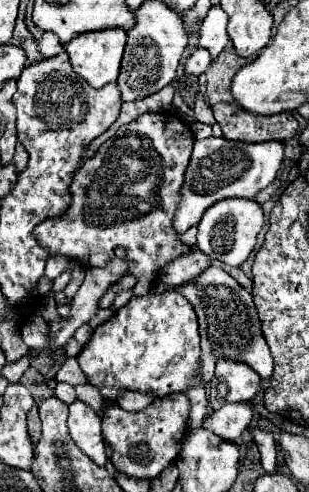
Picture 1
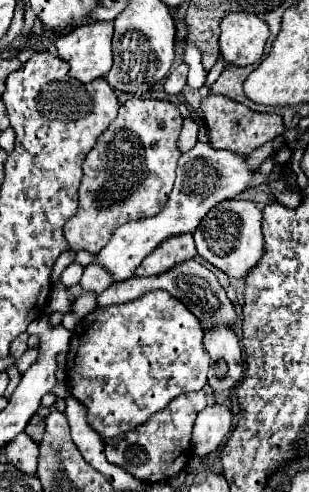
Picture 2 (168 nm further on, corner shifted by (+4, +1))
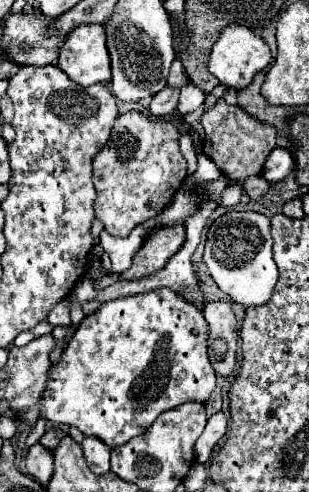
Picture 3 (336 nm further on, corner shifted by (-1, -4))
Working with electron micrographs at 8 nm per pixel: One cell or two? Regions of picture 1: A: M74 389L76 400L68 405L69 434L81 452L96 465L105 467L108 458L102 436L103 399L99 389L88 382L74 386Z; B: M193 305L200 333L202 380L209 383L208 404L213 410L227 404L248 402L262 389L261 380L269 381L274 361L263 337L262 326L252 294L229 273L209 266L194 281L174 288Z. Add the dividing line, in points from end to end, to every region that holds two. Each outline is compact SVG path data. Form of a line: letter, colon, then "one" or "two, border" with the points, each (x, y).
A: two, border (76, 399), (82, 400), (101, 413)
B: two, border (261, 379), (246, 362), (220, 357), (215, 361), (209, 382)

